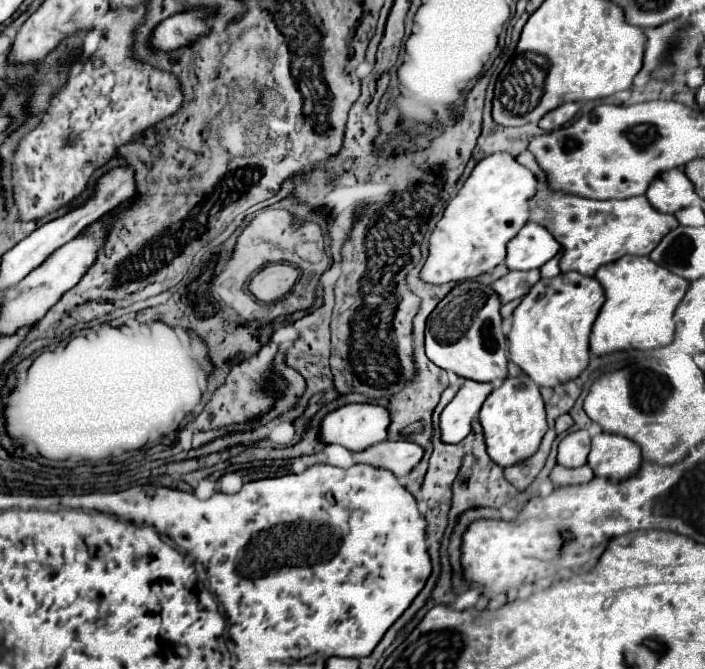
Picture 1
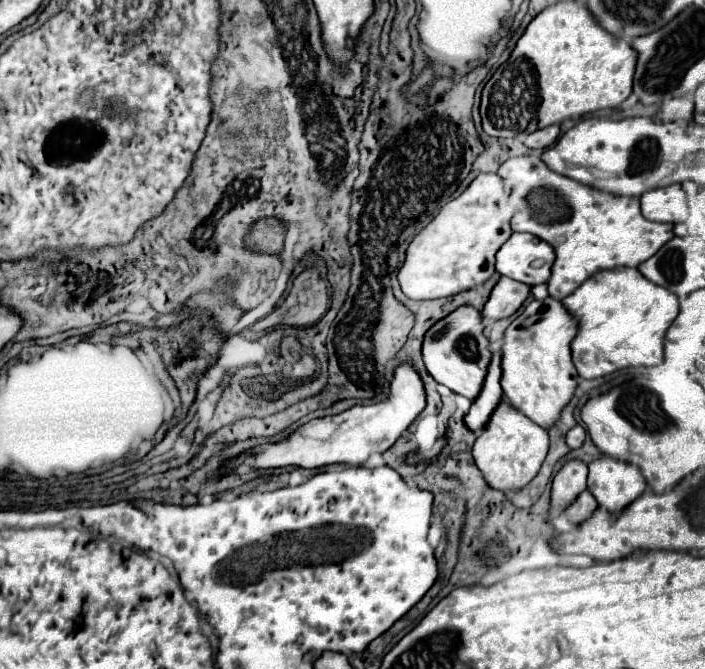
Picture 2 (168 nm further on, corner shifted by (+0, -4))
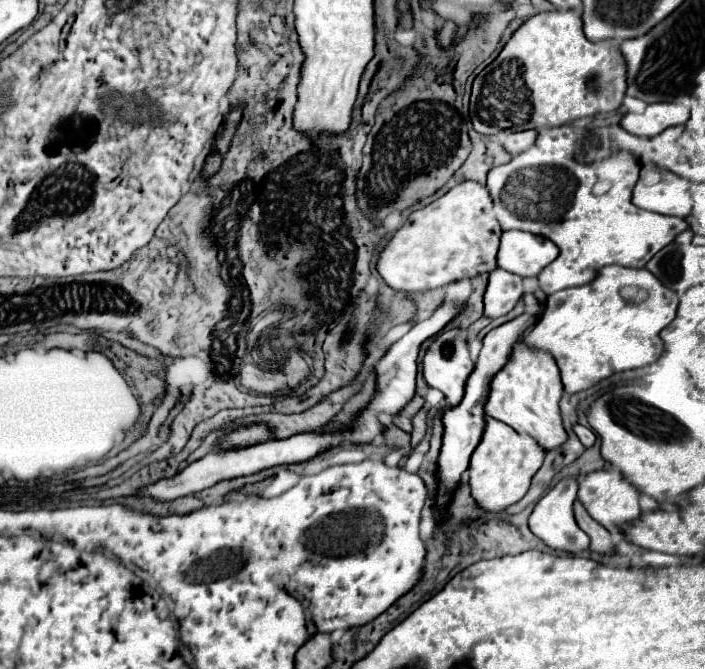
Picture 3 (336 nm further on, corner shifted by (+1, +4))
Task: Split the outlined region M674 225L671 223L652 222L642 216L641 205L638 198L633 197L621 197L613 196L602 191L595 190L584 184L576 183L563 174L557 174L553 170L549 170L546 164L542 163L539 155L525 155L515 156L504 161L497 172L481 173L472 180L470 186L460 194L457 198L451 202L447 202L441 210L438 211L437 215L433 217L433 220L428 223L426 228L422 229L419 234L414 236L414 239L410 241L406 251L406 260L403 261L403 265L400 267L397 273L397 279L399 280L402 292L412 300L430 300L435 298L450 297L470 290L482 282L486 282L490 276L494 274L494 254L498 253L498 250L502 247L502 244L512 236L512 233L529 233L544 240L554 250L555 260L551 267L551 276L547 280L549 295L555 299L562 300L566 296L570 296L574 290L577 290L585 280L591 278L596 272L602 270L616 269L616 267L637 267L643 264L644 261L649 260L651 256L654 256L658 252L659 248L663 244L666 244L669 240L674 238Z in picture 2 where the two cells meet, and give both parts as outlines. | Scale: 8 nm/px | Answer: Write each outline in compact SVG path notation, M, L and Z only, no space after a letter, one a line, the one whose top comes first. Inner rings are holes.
M539 155L515 156L504 161L497 171L509 185L509 207L513 209L511 228L513 233L529 233L544 240L554 250L555 260L551 276L547 280L549 295L562 300L577 290L585 280L596 272L616 269L616 267L637 267L649 260L663 244L674 238L674 225L652 222L642 216L638 198L613 196L576 183L563 174L549 170Z
M497 172L481 173L470 186L451 202L447 202L426 228L414 236L406 251L406 260L397 273L402 292L412 300L450 297L486 282L494 274L494 254L512 236L513 209L509 207L509 185Z

